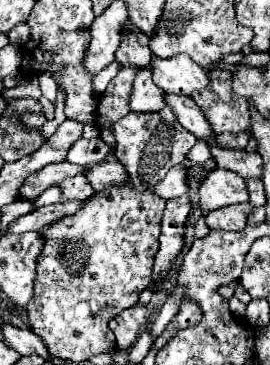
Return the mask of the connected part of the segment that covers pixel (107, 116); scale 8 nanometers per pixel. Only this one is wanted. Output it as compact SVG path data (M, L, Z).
M124 65L120 69L120 73L110 81L110 85L106 87L106 91L98 103L98 121L96 123L100 129L100 137L106 145L112 147L112 151L116 149L112 125L130 113L128 101L130 101L136 73L138 73L138 67Z

